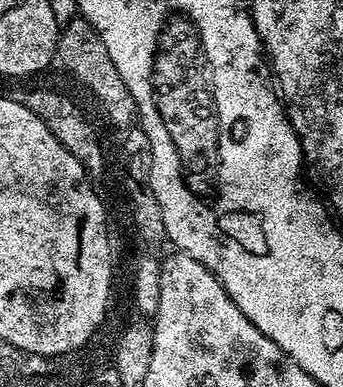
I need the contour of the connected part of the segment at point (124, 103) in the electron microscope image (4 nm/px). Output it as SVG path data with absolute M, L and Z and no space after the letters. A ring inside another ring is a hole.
M76 19L67 22L60 29L57 37L56 59L78 80L93 91L95 99L101 103L105 116L120 130L128 130L138 123L137 103L131 98L131 90L127 90L127 82L115 70L115 62L111 62L111 54L107 54L107 46L103 46L103 38L86 20Z

